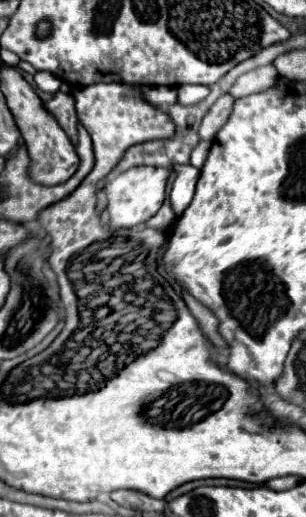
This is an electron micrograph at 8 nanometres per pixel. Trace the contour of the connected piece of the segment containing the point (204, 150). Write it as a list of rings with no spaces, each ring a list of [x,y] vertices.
[[[201,140],[191,153],[190,164],[201,169],[207,158],[211,144],[211,142]]]

